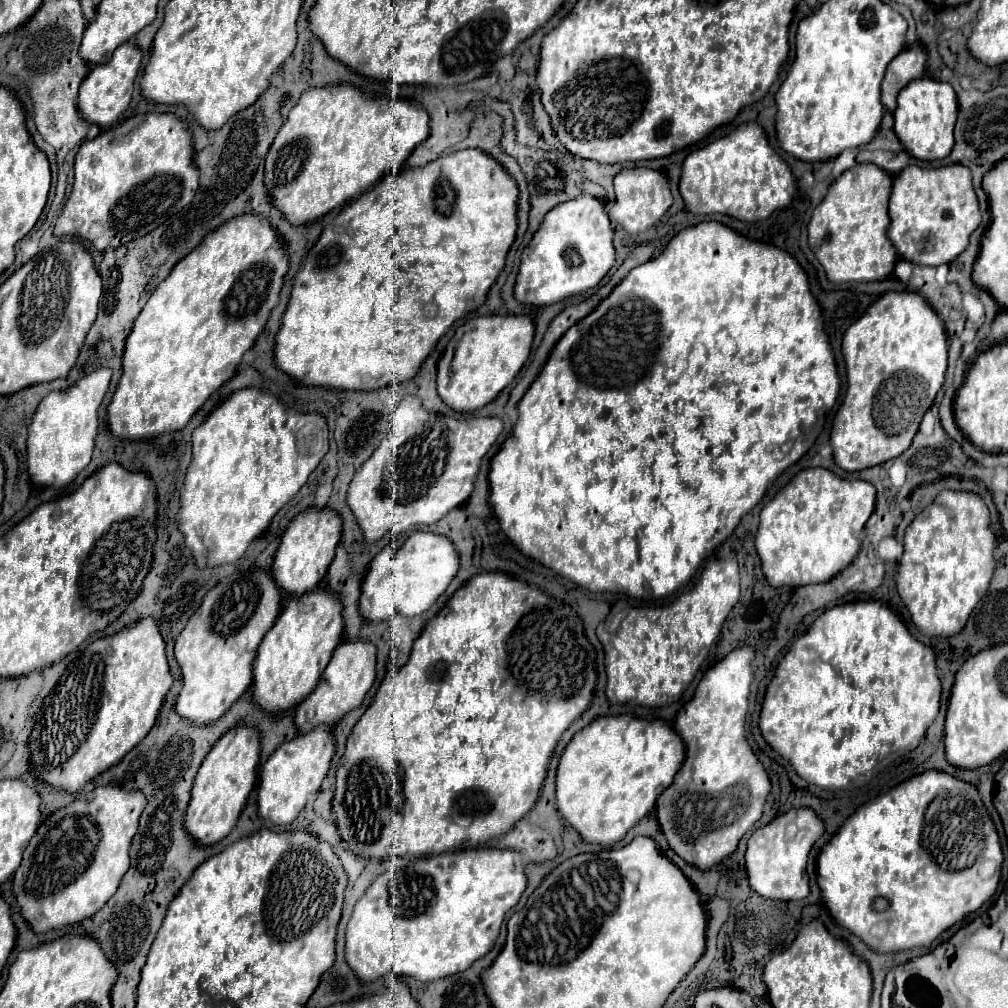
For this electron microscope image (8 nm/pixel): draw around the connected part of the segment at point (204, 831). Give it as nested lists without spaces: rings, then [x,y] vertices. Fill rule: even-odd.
[[[234,726],[212,746],[208,756],[204,758],[202,766],[196,772],[194,786],[190,792],[192,800],[184,816],[184,828],[198,844],[216,844],[222,838],[226,838],[230,830],[236,826],[236,820],[246,804],[246,798],[256,784],[260,746],[262,738],[256,728]]]

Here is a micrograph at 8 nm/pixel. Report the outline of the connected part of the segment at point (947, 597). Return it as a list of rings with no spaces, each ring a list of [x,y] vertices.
[[[942,490],[936,500],[924,508],[916,520],[906,528],[904,554],[898,562],[896,588],[912,614],[912,622],[926,636],[954,636],[964,626],[976,604],[988,590],[988,584],[996,570],[994,560],[996,536],[990,526],[990,514],[984,500],[974,492],[952,492]]]

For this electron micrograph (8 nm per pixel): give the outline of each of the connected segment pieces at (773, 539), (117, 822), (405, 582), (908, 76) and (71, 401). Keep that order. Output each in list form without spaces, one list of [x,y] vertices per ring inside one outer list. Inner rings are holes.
[[[824,468],[802,470],[770,500],[760,512],[760,526],[756,534],[756,550],[762,560],[762,570],[770,586],[806,586],[812,582],[826,582],[848,568],[860,550],[860,532],[864,530],[876,506],[876,488],[866,480],[844,480]]]
[[[106,784],[94,788],[94,792],[88,794],[86,802],[74,800],[42,820],[34,836],[34,842],[28,844],[24,860],[14,874],[14,894],[18,906],[34,932],[40,934],[52,928],[62,928],[90,918],[116,894],[118,884],[130,864],[128,852],[144,808],[146,798],[140,790],[124,790],[116,784]]]
[[[422,530],[412,532],[404,542],[404,546],[398,550],[396,566],[390,570],[390,576],[372,574],[370,578],[374,580],[368,580],[366,576],[362,586],[362,602],[366,602],[366,606],[362,606],[360,612],[368,622],[388,620],[394,614],[400,616],[424,614],[446,592],[448,584],[458,574],[458,568],[460,568],[460,556],[450,538]]]
[[[922,46],[904,48],[890,64],[882,82],[882,104],[888,112],[896,108],[898,92],[916,78],[922,78],[926,72],[926,50]]]
[[[98,368],[68,390],[52,392],[38,404],[32,424],[28,426],[28,474],[36,484],[66,486],[88,466],[98,432],[98,406],[108,392],[110,376],[110,368]]]

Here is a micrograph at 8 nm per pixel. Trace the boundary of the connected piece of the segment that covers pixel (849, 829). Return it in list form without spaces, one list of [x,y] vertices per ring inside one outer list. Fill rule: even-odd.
[[[926,770],[926,772],[922,772],[922,774],[914,776],[914,778],[898,784],[896,788],[888,790],[886,794],[876,798],[874,802],[860,806],[842,824],[842,828],[836,832],[836,836],[822,848],[816,868],[818,868],[818,886],[822,890],[822,900],[824,900],[826,908],[832,912],[832,916],[836,918],[836,922],[840,926],[848,928],[858,938],[862,938],[862,942],[868,944],[876,952],[900,952],[900,950],[930,946],[938,938],[938,934],[942,934],[944,930],[948,930],[950,926],[960,922],[970,912],[976,912],[996,892],[996,886],[1000,882],[1000,868],[1002,868],[1002,846],[1000,846],[1000,838],[998,838],[996,826],[990,820],[990,816],[988,816],[988,812],[986,812],[986,808],[982,804],[978,788],[974,784],[958,780],[958,778],[954,778],[954,776],[946,774],[946,772]],[[964,856],[974,856],[974,862],[972,864],[964,862]]]

